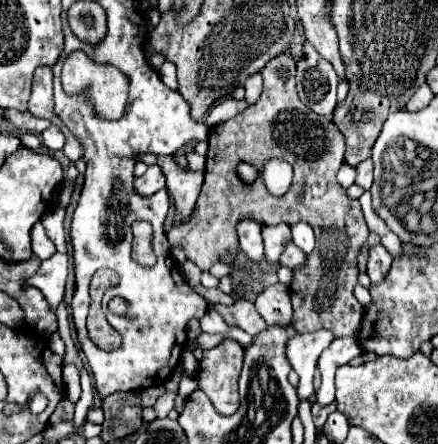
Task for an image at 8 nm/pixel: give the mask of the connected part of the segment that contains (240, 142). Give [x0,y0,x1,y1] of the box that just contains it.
[168,53,370,337]

